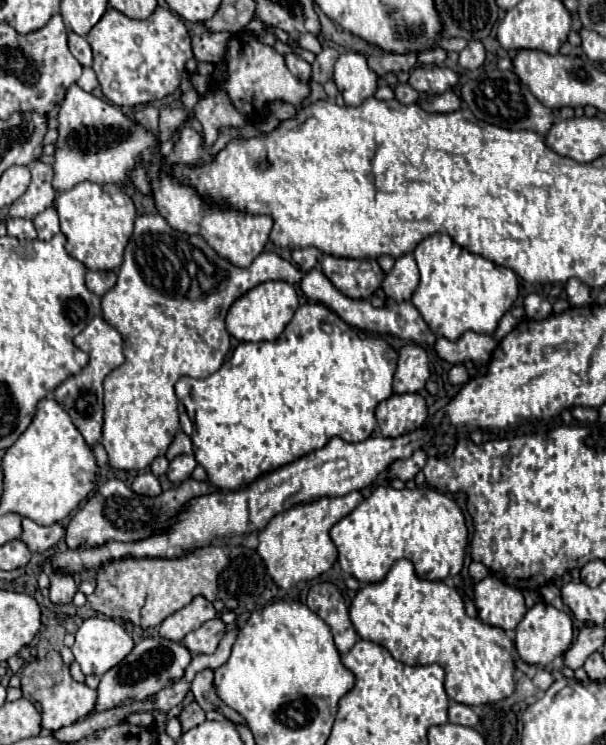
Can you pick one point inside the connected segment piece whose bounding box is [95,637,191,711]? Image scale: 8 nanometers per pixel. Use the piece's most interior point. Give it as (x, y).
(154, 664)

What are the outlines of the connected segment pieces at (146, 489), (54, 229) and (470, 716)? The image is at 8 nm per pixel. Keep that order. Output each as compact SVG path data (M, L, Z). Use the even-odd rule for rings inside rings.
M141 473L137 475L137 479L133 481L131 489L139 495L147 495L147 497L157 497L161 493L161 485L157 481L157 477L153 473Z
M47 207L43 213L39 213L35 219L35 229L41 241L49 241L53 235L59 233L59 217L53 207Z
M451 703L451 707L449 707L449 723L475 727L479 723L479 717L473 713L471 707L461 705L461 703Z

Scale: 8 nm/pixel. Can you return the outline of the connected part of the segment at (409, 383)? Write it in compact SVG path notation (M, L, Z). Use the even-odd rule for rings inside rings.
M403 345L399 349L397 371L393 379L393 391L397 395L419 393L429 379L429 359L419 345Z

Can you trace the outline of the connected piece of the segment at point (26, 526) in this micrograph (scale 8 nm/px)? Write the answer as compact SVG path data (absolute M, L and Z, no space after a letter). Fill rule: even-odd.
M23 519L23 535L21 539L25 541L25 545L33 551L33 553L45 553L47 549L51 549L59 539L63 539L65 535L65 529L61 523L55 523L55 525L49 525L49 527L43 527L43 525L37 525L35 521L31 519Z

